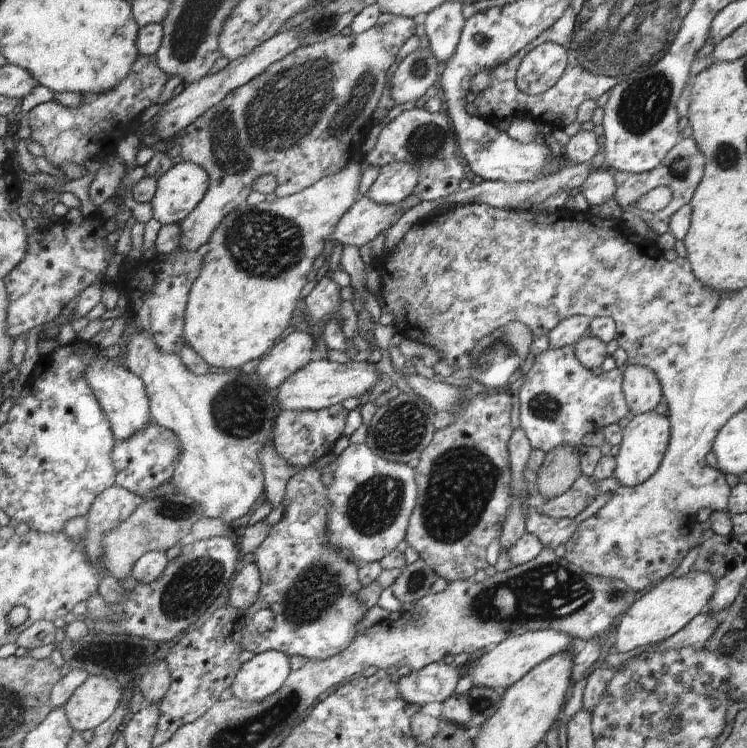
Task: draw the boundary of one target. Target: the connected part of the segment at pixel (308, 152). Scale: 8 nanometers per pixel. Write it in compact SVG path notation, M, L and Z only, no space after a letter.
M381 13L377 24L361 34L337 35L322 43L301 46L190 124L180 142L180 156L182 161L201 165L210 174L210 189L194 212L180 222L182 233L178 250L203 250L226 216L245 205L257 178L274 174L278 180L277 198L286 197L336 175L359 152L366 151L363 143L374 128L373 114L389 82L389 68L396 64L403 44L417 32L415 26L411 17Z

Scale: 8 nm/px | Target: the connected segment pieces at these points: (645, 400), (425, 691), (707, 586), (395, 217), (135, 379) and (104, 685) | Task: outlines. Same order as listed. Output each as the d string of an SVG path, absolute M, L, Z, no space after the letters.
M645 365L623 367L621 392L633 415L653 411L662 396L657 377Z
M441 662L431 663L419 670L411 670L410 673L400 676L397 684L398 691L403 695L403 698L407 699L407 702L424 707L429 703L443 702L453 696L457 682L459 682L459 667Z
M690 569L679 577L665 577L653 584L637 600L635 599L627 612L619 618L615 629L616 652L629 652L645 644L658 644L674 635L694 616L705 612L714 586L715 581L710 574L695 569Z
M361 196L339 221L332 236L332 245L365 246L377 236L393 228L403 214L403 204L382 205L372 198Z
M95 357L86 370L86 377L94 390L95 396L102 403L103 410L110 419L111 430L115 438L127 440L146 429L153 422L150 411L150 396L147 394L145 383L123 362L104 357Z
M91 675L64 706L71 726L79 732L95 730L115 714L123 693L118 680Z

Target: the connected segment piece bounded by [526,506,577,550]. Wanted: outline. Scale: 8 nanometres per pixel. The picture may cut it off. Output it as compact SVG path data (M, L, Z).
M529 506L526 516L526 529L539 538L542 546L549 546L552 550L569 540L577 526L572 519L555 519L540 513L539 508Z

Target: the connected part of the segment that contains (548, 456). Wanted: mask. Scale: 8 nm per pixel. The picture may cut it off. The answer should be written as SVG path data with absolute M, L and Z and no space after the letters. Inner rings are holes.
M559 445L555 451L547 451L537 470L539 493L549 500L563 494L581 474L578 448Z

